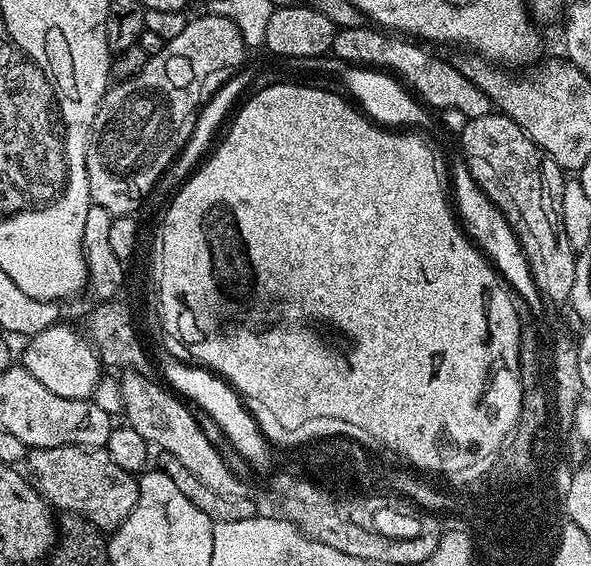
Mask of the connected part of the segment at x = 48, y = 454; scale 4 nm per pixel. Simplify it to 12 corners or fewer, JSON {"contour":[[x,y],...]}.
{"contour":[[31,448],[26,473],[56,511],[114,531],[139,478],[106,449]]}

